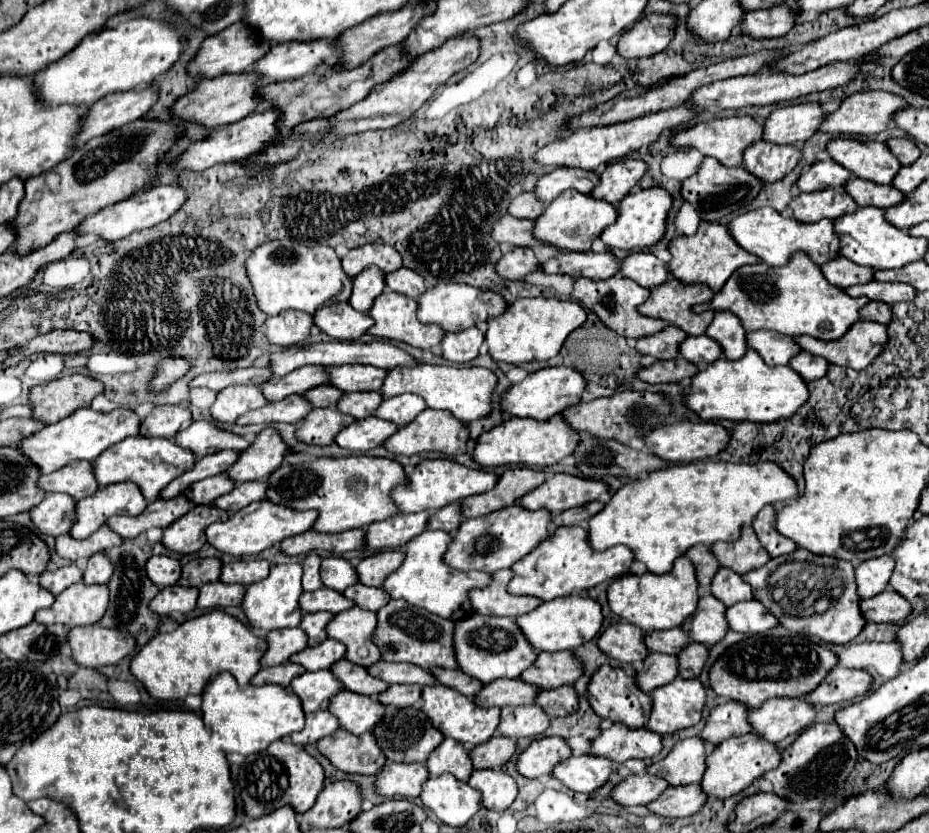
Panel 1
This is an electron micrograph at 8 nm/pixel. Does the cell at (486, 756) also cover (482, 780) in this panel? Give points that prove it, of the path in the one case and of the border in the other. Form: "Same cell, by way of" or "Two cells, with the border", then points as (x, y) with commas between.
Two cells, with the border (475, 770), (501, 768)

